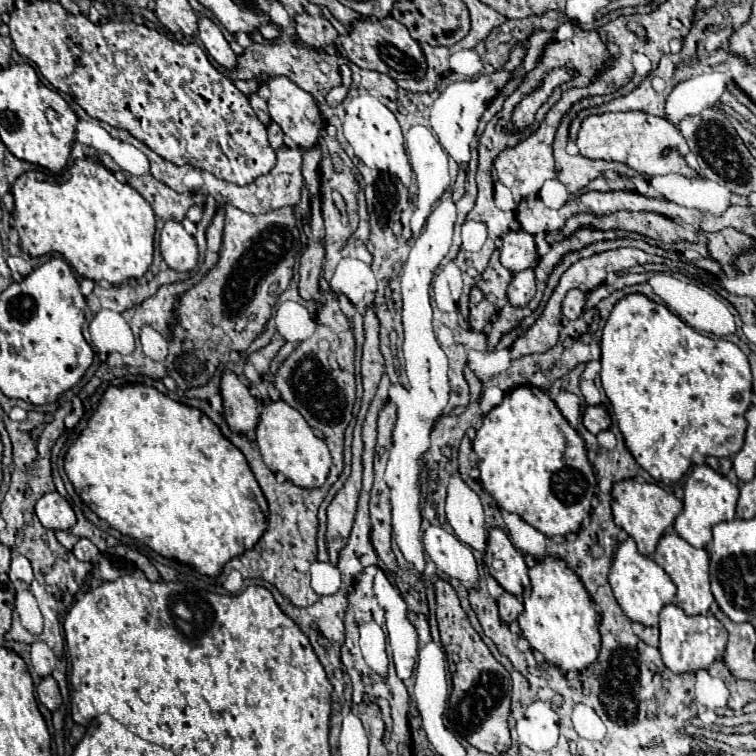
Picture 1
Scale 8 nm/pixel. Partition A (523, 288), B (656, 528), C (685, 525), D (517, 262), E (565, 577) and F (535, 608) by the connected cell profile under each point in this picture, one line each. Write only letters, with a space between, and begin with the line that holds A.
A
B
C
D
E F

